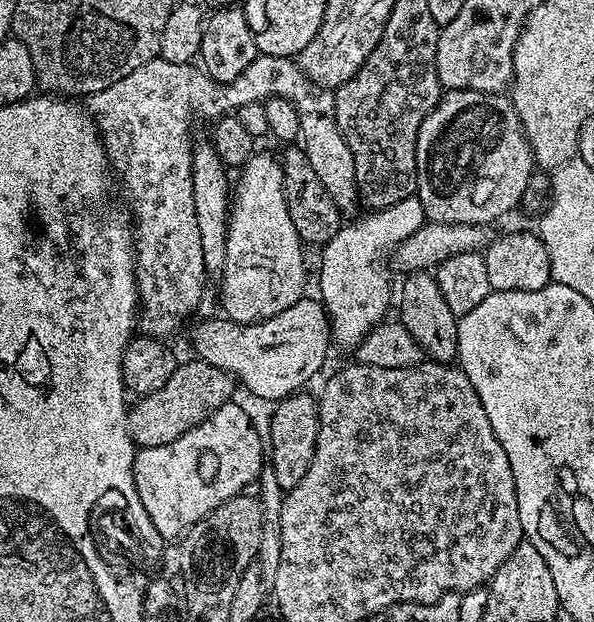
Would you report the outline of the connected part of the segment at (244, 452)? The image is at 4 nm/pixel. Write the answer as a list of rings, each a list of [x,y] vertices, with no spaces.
[[[237,400],[225,402],[215,413],[209,418],[203,419],[195,428],[191,428],[187,432],[183,432],[183,436],[179,436],[179,440],[175,440],[171,444],[163,444],[162,446],[143,446],[140,447],[133,455],[133,484],[138,488],[139,498],[143,502],[143,506],[147,510],[151,521],[158,529],[159,536],[165,540],[177,540],[185,531],[191,529],[196,522],[203,520],[212,510],[219,508],[219,504],[223,504],[228,498],[232,498],[244,491],[245,486],[249,486],[258,481],[261,477],[261,467],[263,465],[263,438],[257,435],[257,430],[253,427],[253,422],[249,419],[249,414],[243,407],[237,403]]]

